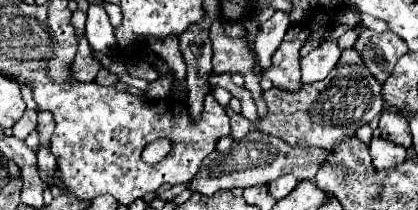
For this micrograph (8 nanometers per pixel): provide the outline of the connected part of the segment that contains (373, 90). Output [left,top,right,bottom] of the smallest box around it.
[226,48,384,150]

